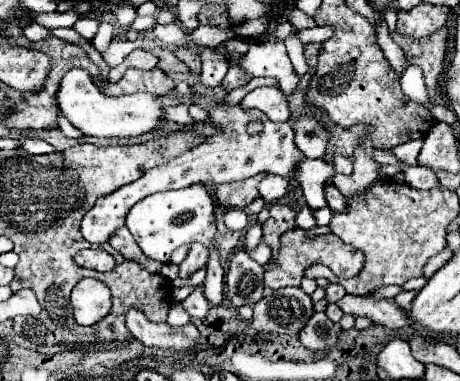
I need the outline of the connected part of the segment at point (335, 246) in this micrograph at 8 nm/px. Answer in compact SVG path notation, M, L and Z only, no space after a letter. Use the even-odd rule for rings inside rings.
M296 227L286 231L280 237L280 244L281 249L279 249L277 259L265 265L264 286L273 290L277 290L279 287L287 287L287 285L297 287L303 279L305 269L309 265L315 265L315 263L323 263L323 265L331 267L331 271L337 277L343 277L343 279L355 277L359 273L359 269L363 269L363 263L365 263L363 255L355 247L351 247L347 243L341 243L341 239L335 237L333 233L321 235L321 237L315 237L315 239L307 239L305 230Z

